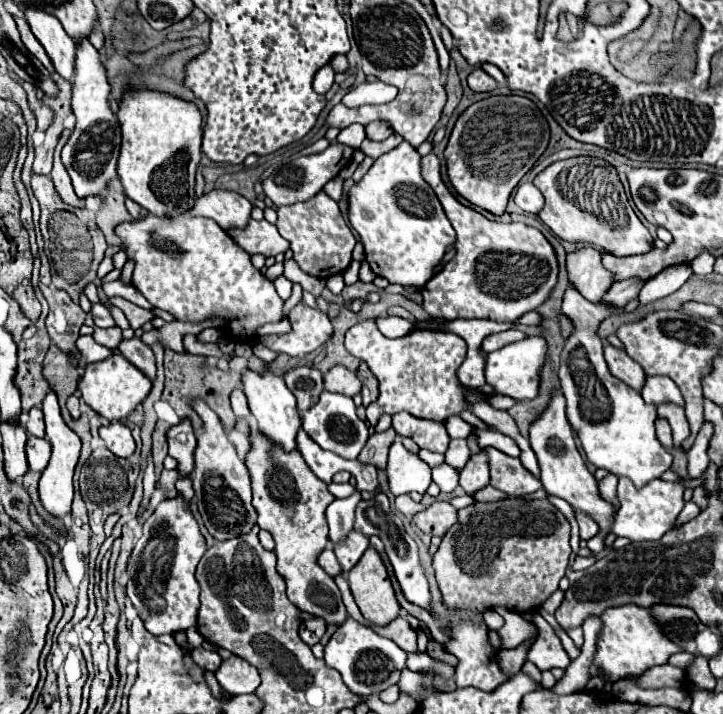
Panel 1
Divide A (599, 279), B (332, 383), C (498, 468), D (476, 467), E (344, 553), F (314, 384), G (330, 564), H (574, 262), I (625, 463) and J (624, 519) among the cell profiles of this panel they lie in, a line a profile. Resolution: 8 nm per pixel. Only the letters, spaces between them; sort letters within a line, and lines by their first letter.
A H
B
C
D
E
F
G
I
J

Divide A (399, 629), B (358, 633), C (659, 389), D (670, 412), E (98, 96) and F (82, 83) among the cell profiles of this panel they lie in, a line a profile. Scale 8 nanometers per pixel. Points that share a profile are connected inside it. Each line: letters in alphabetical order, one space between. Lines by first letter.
A
B
C
D
E F

